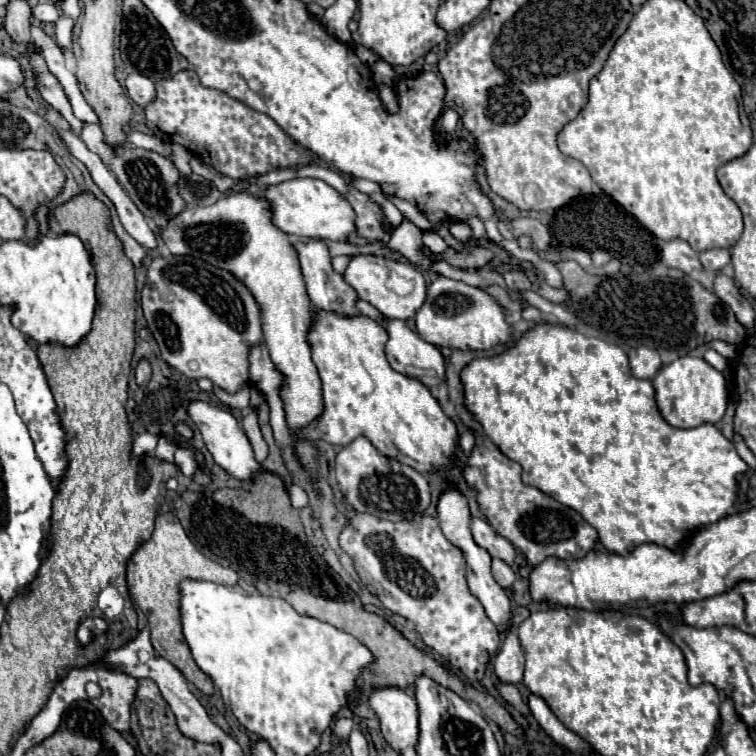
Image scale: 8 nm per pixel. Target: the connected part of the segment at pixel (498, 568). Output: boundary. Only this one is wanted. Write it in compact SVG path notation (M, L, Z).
M495 558L491 564L491 570L493 570L493 576L499 586L511 588L511 584L515 582L515 570L511 566L507 566L507 564L503 564L503 560Z

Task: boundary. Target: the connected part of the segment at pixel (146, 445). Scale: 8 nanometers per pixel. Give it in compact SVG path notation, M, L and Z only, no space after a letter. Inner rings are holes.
M151 432L139 434L133 442L133 454L141 456L141 454L147 454L147 452L153 452L155 446L157 446L157 440L159 440L157 434L151 434Z

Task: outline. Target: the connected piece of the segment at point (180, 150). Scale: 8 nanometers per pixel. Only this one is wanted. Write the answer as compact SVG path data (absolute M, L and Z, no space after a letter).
M173 144L171 148L173 148L173 156L171 156L171 160L175 162L175 166L177 166L185 176L189 176L189 174L191 174L189 160L193 158L191 152L189 152L185 146L181 146L181 144Z

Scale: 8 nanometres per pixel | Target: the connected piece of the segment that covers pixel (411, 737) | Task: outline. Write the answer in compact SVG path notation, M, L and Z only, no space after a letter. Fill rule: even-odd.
M375 686L369 694L369 706L379 716L381 734L395 750L417 744L419 722L411 692L401 686Z

